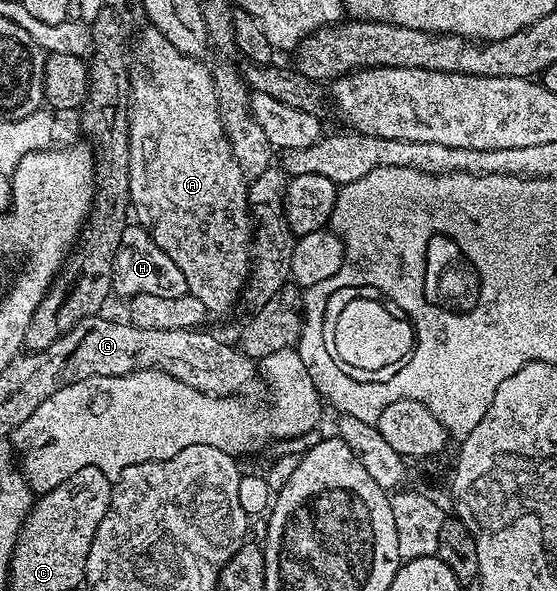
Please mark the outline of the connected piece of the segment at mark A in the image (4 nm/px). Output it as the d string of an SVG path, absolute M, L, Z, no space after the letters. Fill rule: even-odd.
M145 27L140 30L136 38L137 61L141 69L130 68L129 82L129 203L135 214L136 224L142 225L151 235L151 239L183 271L183 279L187 279L189 288L188 296L199 299L201 309L210 309L213 313L225 313L236 303L247 289L247 282L251 276L251 262L253 260L253 230L255 228L254 218L251 216L251 198L245 172L235 163L235 155L231 151L231 143L223 131L223 123L219 115L219 103L215 99L215 83L210 66L204 60L188 57L179 51L179 47L168 41L167 35L163 35L158 29Z

